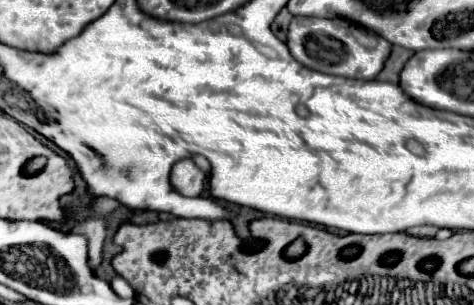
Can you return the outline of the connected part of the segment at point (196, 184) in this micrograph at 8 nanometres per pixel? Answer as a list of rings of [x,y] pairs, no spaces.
[[[191,158],[179,160],[171,170],[171,186],[185,196],[201,196],[205,190],[205,172],[199,170]]]

